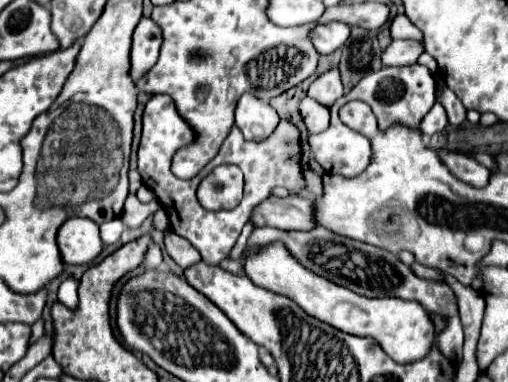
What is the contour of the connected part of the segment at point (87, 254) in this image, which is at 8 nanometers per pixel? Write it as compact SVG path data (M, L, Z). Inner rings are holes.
M70 217L58 231L58 247L64 263L84 265L102 253L104 243L98 225L92 219Z

